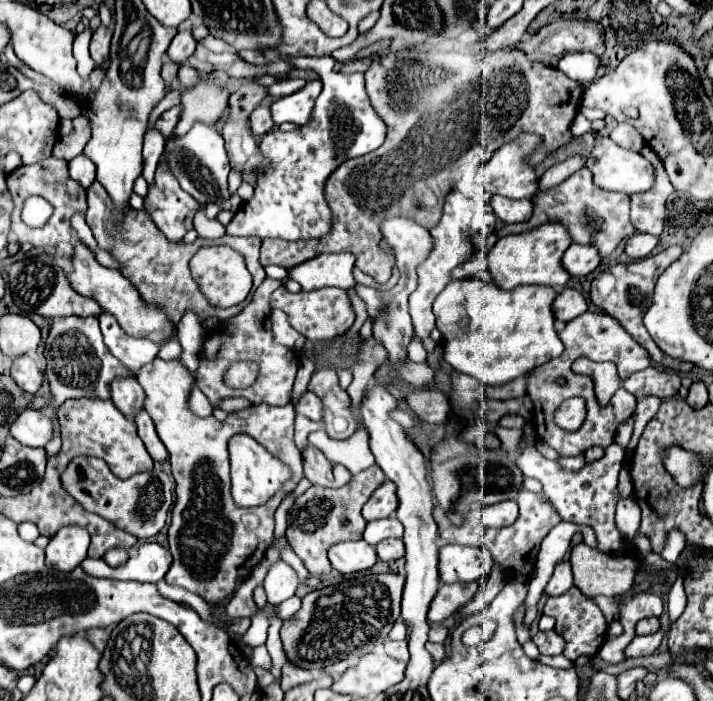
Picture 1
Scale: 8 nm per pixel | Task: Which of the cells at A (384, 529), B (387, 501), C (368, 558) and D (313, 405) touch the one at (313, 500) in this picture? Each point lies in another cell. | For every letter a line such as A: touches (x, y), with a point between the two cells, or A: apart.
A: touches (364, 529)
B: touches (368, 500)
C: touches (335, 544)
D: apart

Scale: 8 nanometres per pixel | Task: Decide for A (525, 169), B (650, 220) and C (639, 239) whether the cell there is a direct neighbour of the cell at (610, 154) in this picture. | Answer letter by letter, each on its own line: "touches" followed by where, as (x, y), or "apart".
A: apart
B: touches (654, 175)
C: apart

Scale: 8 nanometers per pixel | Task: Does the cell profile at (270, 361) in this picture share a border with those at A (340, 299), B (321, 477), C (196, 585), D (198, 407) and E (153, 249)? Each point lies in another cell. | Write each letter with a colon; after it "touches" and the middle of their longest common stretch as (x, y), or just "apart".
A: touches (271, 294)
B: apart
C: touches (269, 404)
D: touches (205, 395)
E: touches (234, 317)

